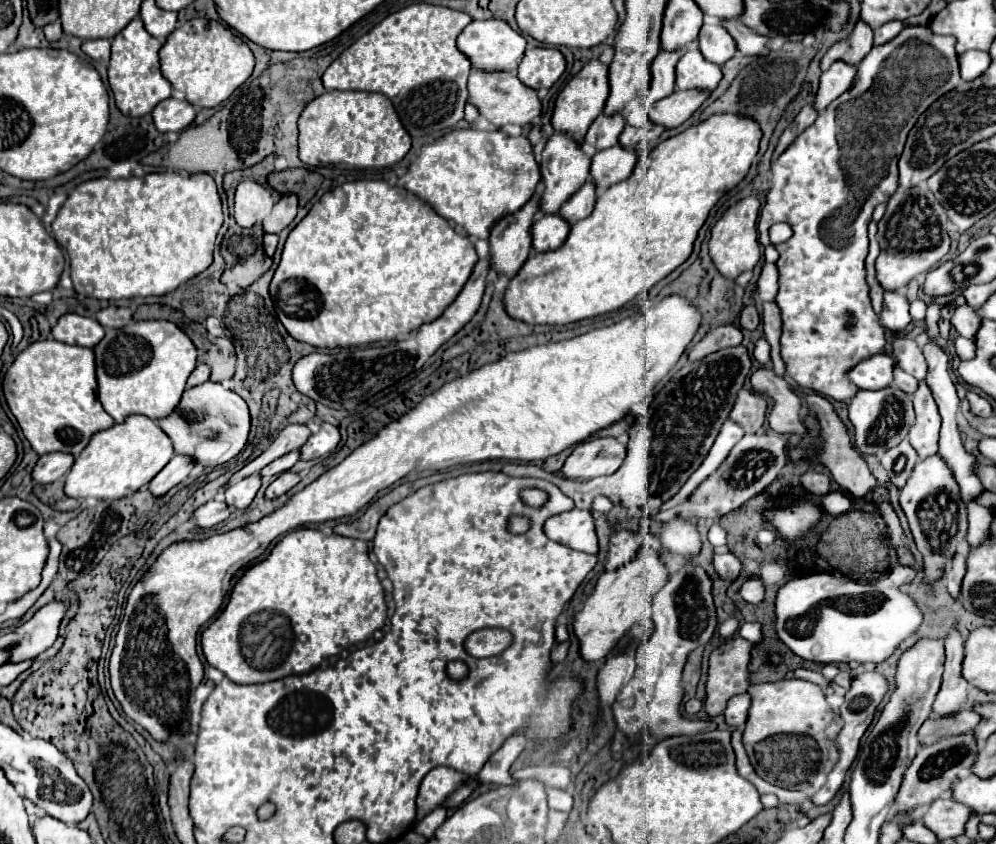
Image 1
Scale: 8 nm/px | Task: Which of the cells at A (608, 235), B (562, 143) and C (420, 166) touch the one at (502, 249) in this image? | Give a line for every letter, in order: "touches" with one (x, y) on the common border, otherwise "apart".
A: touches (521, 267)
B: touches (538, 205)
C: touches (511, 213)

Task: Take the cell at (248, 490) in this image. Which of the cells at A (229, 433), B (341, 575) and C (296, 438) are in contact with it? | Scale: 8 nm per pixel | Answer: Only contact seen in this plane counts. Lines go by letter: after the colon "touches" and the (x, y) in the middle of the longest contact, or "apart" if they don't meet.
A: apart
B: apart
C: touches (241, 480)

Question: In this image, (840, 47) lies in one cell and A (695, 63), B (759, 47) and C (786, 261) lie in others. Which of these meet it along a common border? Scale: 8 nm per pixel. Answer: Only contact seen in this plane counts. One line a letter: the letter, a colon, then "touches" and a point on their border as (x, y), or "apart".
A: apart
B: apart
C: touches (865, 54)

